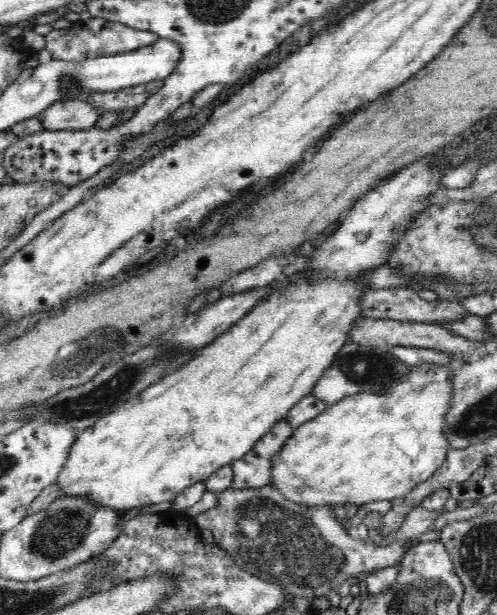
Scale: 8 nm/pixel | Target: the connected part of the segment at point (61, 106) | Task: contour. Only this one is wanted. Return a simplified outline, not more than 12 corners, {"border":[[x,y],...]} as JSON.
{"border":[[80,99],[38,115],[45,130],[88,130],[103,114]]}

